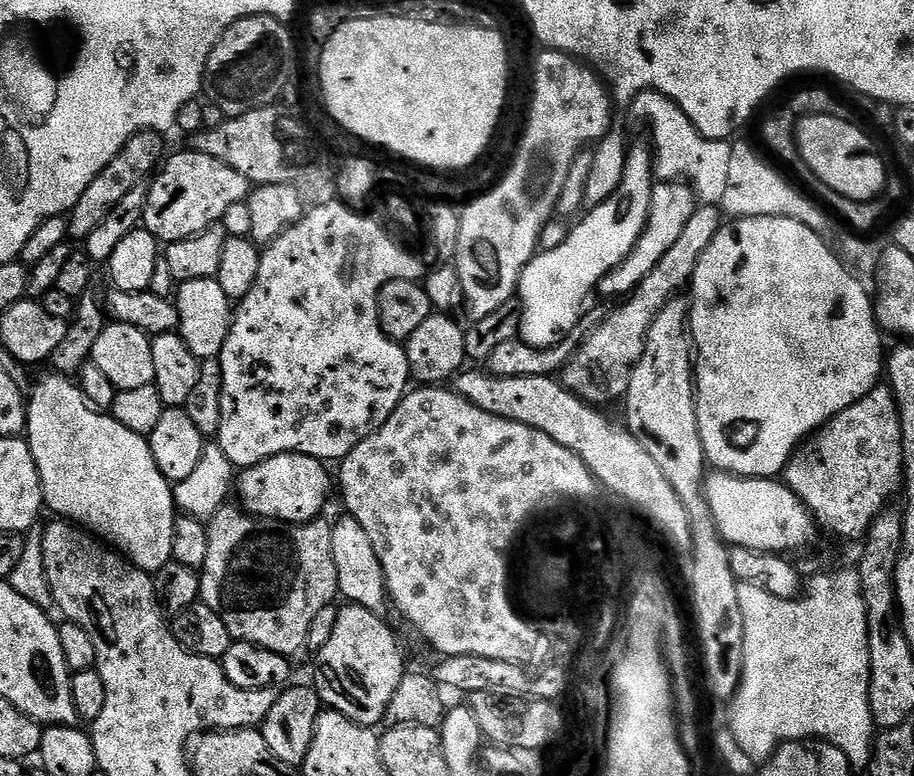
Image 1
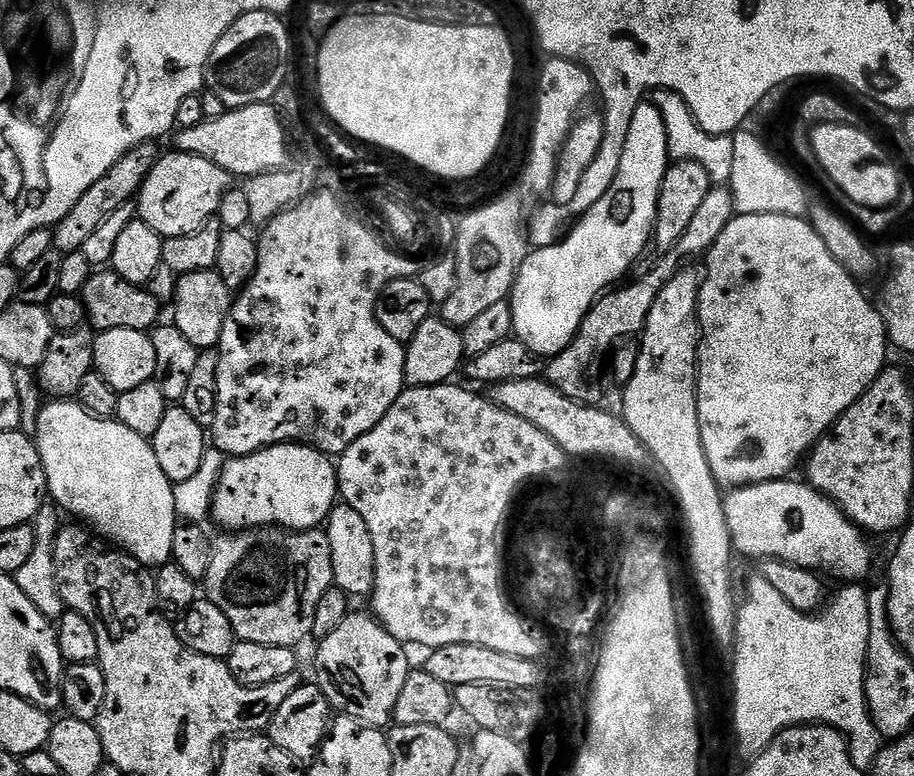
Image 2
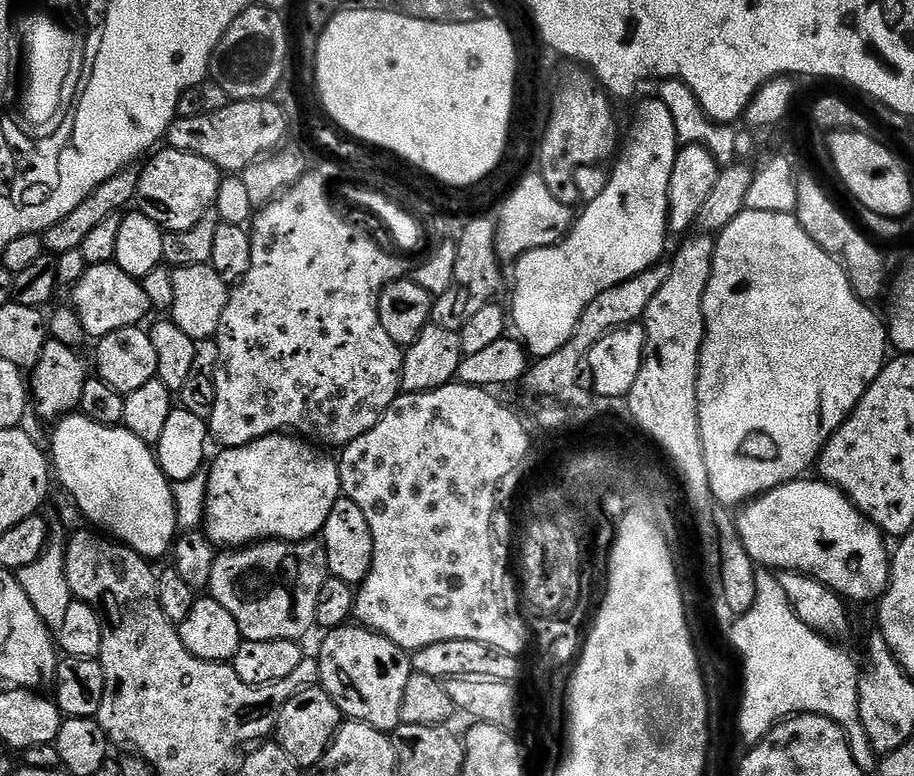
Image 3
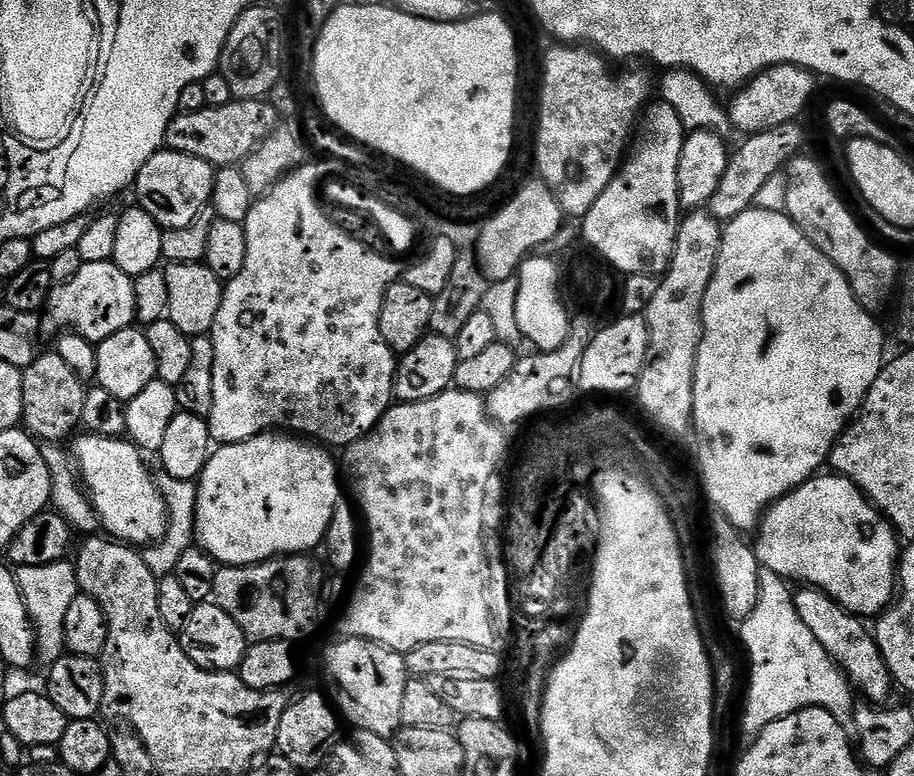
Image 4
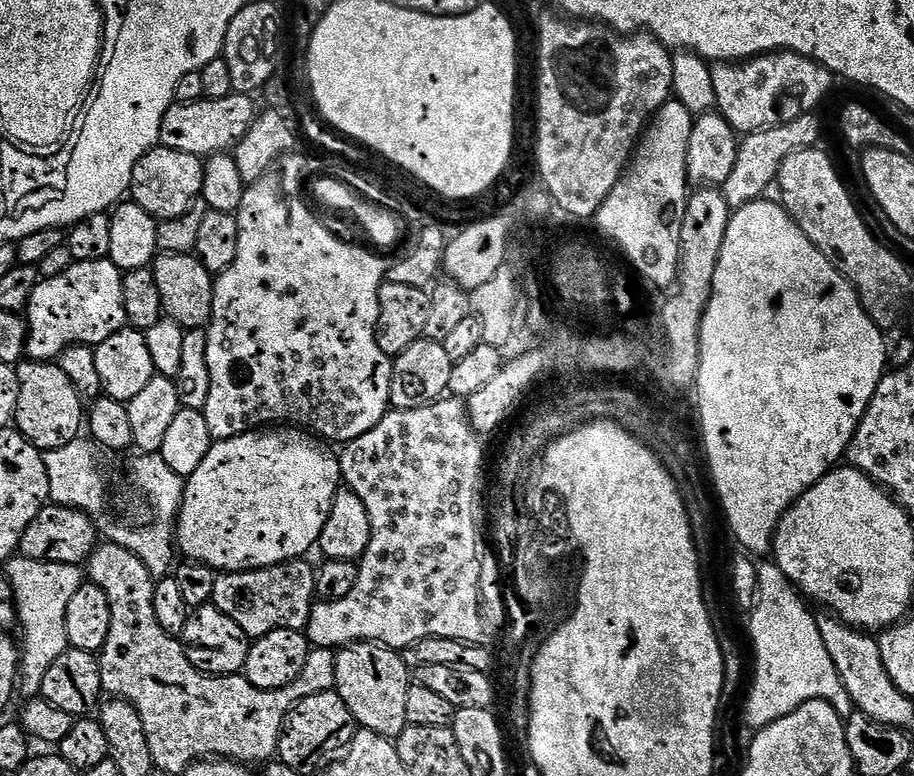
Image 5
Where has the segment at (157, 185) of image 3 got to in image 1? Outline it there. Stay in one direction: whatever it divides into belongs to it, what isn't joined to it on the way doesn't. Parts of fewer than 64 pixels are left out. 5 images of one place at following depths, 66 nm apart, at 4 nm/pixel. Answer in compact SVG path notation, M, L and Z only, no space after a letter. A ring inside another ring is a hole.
M187 151L176 152L173 156L171 153L148 184L142 224L165 245L190 238L212 224L221 223L230 206L245 203L250 195L248 180L238 174L238 170L230 170L226 162L218 162L218 158L210 158L210 154Z

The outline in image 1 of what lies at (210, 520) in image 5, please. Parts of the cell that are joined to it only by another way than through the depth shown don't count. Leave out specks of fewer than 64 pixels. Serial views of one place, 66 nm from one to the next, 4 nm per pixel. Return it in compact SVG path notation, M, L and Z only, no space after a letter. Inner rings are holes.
M287 452L266 458L254 466L243 469L235 477L234 492L243 511L261 520L280 520L283 524L305 524L317 519L328 500L328 491L334 480L328 477L325 461L316 460L301 452Z

